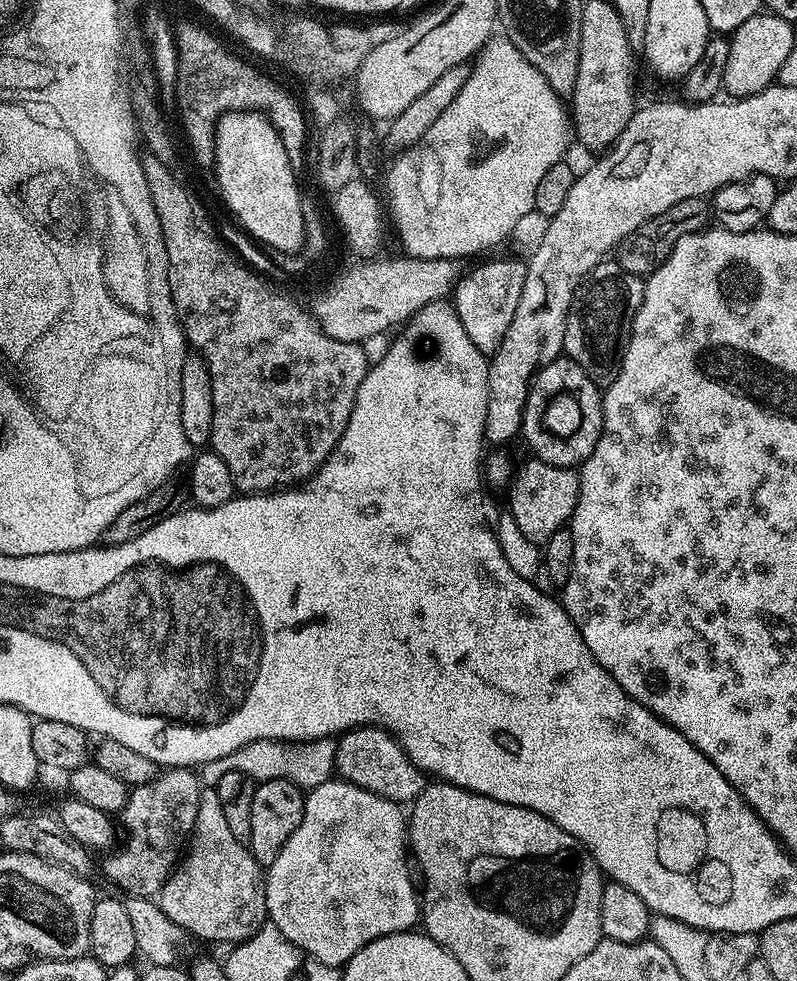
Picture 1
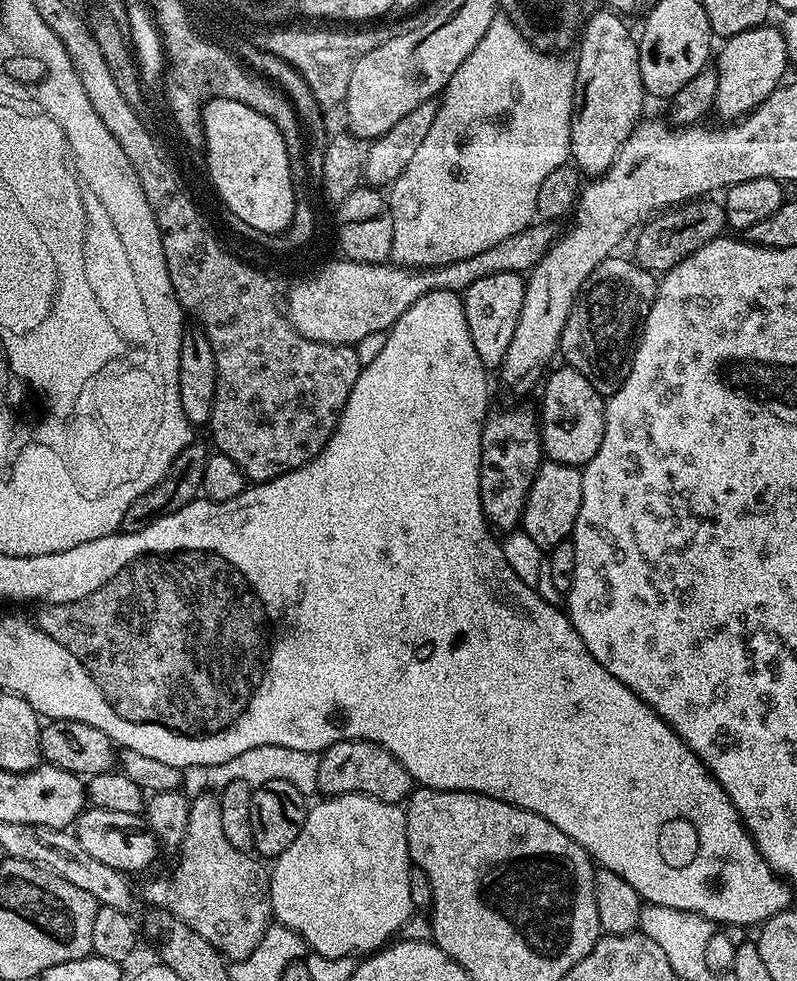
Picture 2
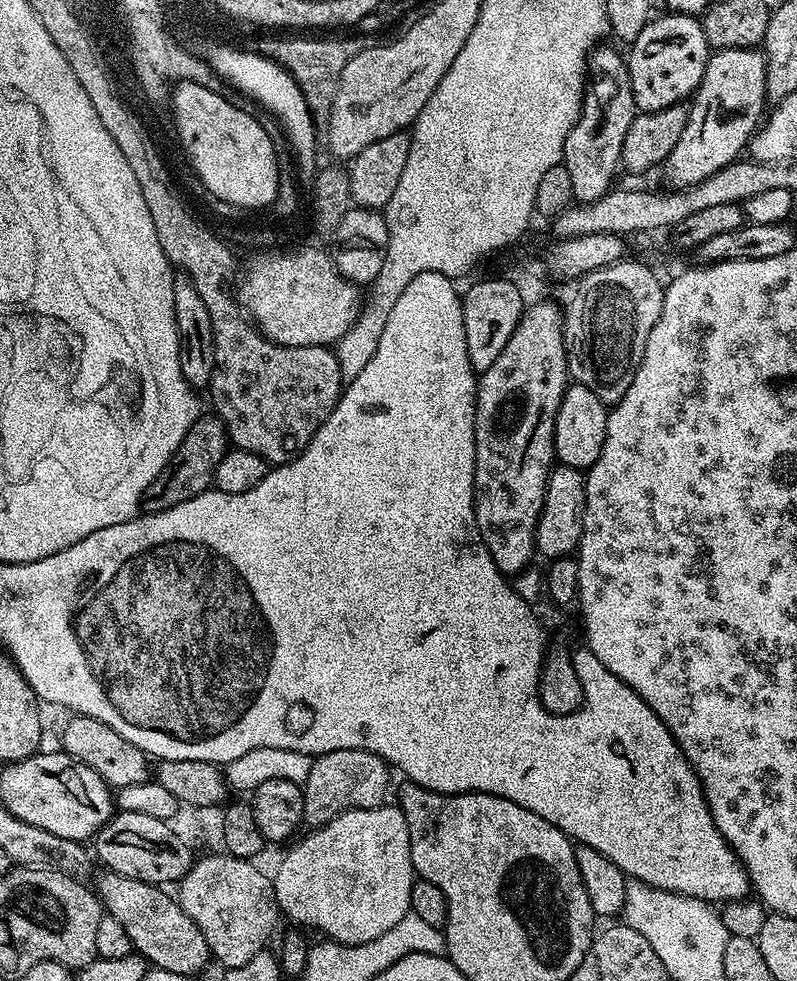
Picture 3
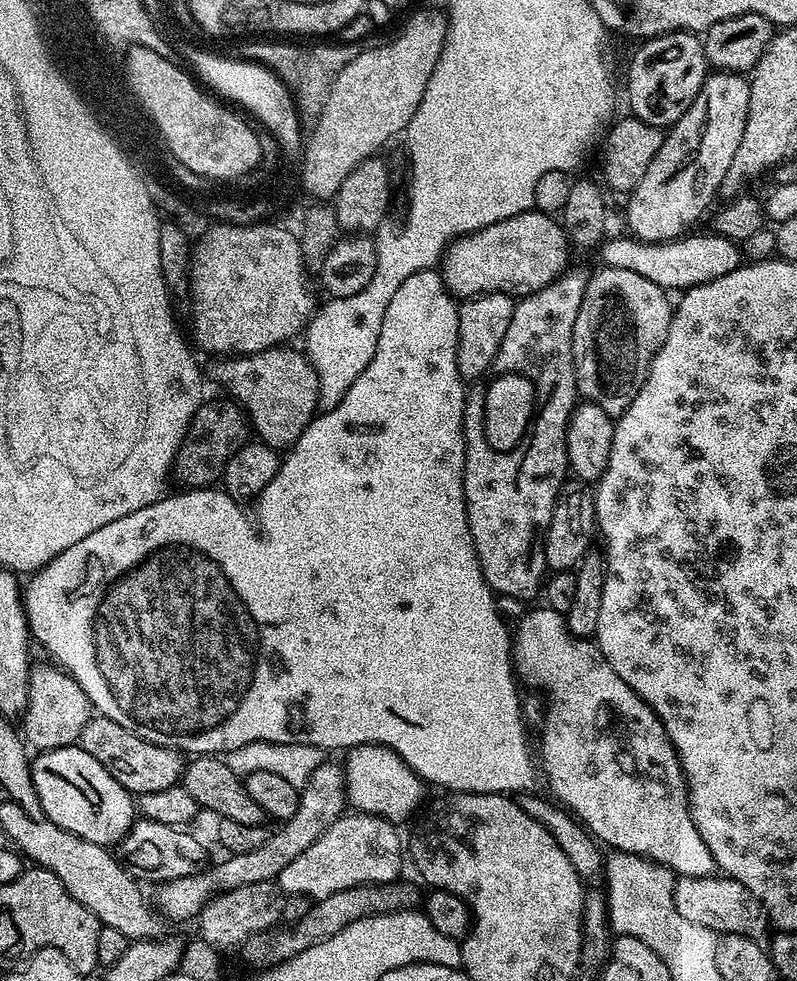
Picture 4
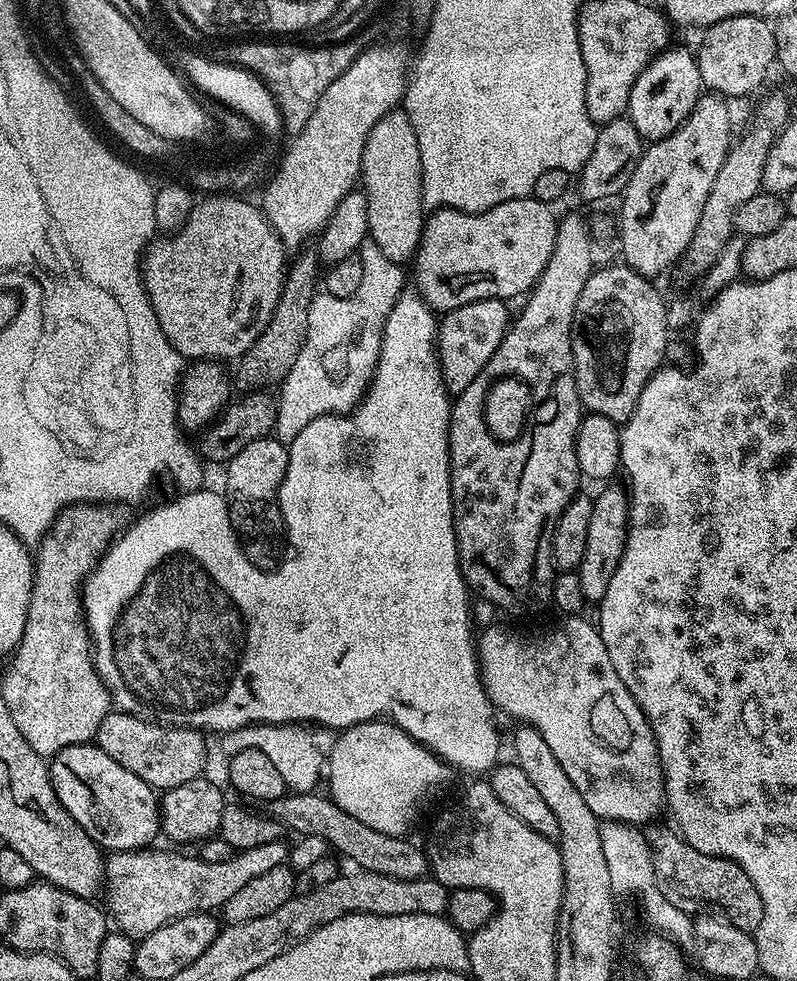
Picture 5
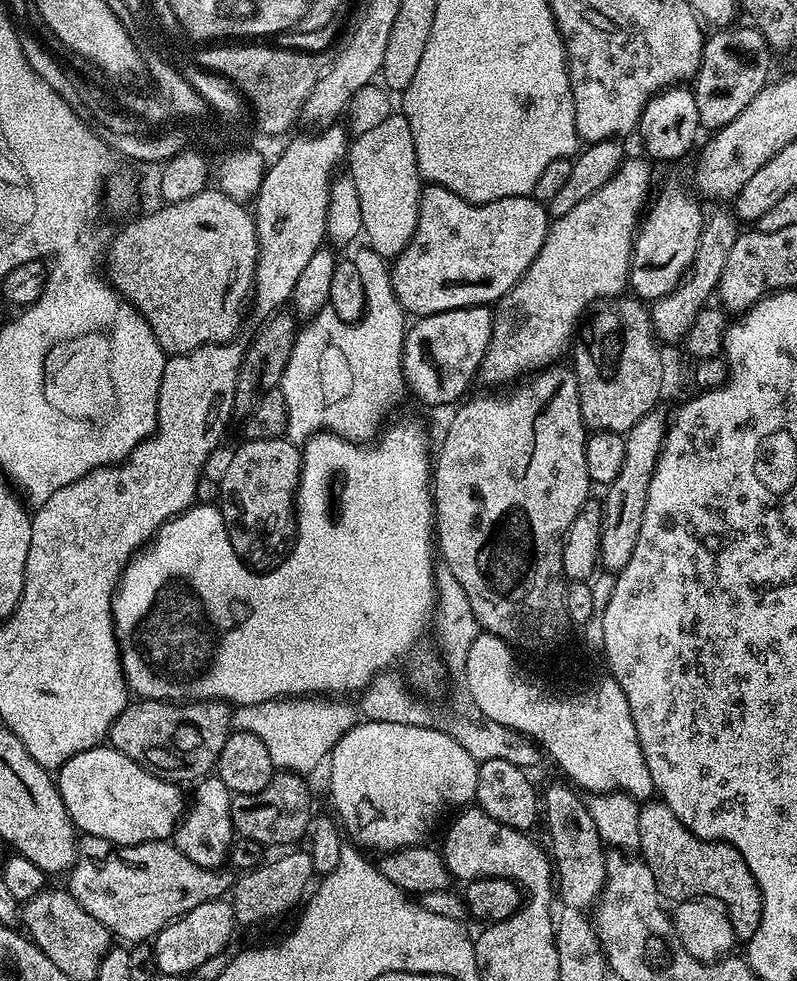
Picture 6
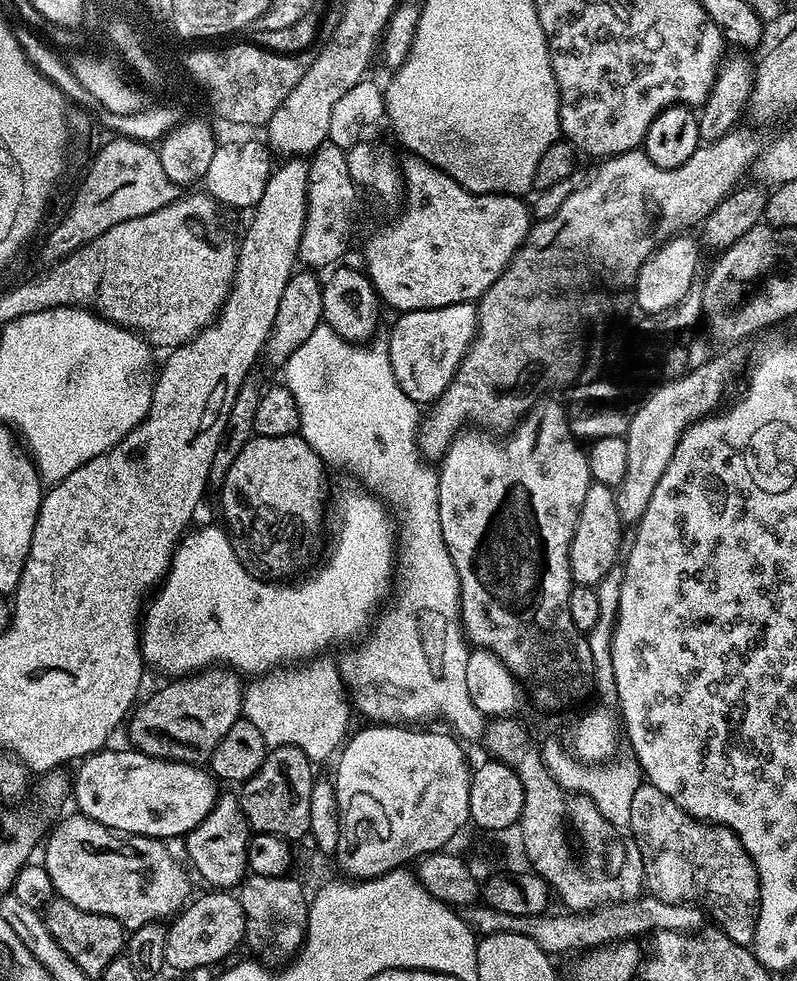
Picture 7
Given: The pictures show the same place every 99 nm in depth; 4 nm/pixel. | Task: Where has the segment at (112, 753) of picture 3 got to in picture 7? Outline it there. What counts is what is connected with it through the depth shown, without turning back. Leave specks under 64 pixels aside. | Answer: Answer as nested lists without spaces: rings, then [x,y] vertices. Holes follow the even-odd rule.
[[[213,666],[183,678],[173,679],[165,688],[158,689],[145,704],[140,702],[133,707],[126,724],[128,740],[132,743],[129,745],[137,752],[155,753],[156,740],[152,737],[152,732],[161,732],[162,735],[172,739],[164,744],[163,755],[167,759],[197,766],[211,761],[216,743],[223,738],[226,730],[230,730],[230,726],[234,726],[236,720],[241,719],[245,689],[240,680],[241,677],[227,666]]]

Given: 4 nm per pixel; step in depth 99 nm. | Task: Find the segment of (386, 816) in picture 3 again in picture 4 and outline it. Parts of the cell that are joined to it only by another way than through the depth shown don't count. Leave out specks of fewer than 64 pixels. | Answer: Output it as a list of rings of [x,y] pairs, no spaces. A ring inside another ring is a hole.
[[[366,812],[345,814],[318,838],[312,846],[302,850],[286,870],[278,878],[278,887],[281,893],[288,896],[306,895],[313,902],[329,898],[330,894],[337,894],[338,891],[360,885],[375,885],[377,882],[399,881],[400,874],[400,848],[402,852],[402,836],[396,833],[397,825],[391,820],[384,820],[380,816],[369,816]]]

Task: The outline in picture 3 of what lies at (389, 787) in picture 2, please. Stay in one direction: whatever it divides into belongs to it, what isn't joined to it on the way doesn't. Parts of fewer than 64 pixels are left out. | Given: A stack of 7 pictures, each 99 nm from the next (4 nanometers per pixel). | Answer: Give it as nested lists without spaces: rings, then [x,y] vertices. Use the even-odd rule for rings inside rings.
[[[334,750],[313,759],[304,789],[304,824],[309,829],[329,824],[338,814],[355,808],[379,808],[388,796],[390,765],[366,750]]]

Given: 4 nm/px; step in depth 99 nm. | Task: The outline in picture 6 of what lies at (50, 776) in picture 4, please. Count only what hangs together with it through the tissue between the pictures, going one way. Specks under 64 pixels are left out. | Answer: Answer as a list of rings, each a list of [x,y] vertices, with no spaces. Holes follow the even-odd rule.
[[[97,746],[74,754],[58,769],[64,809],[86,836],[106,838],[115,844],[167,841],[182,819],[186,796],[168,781],[171,779],[148,771],[152,770],[111,746]]]

